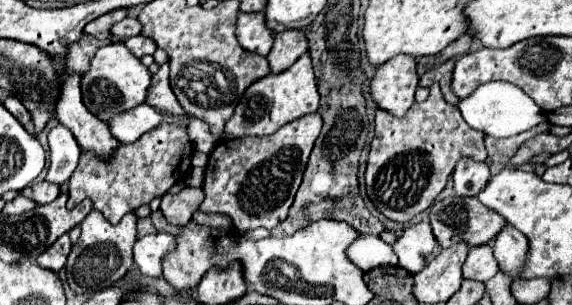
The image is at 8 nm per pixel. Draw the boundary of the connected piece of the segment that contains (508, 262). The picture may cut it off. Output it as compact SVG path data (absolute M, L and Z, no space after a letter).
M506 222L500 234L492 240L492 250L500 268L508 272L512 278L518 278L520 270L524 268L524 260L528 256L526 236Z

